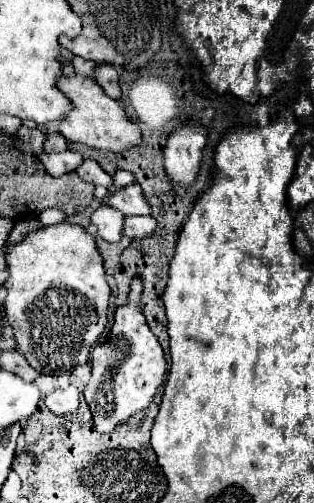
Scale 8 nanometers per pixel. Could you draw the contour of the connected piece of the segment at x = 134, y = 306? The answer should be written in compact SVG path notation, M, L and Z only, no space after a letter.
M135 276L131 280L127 304L115 310L115 324L111 328L109 340L105 344L99 344L91 356L93 376L83 390L83 396L89 404L95 430L99 434L111 434L117 426L125 424L135 412L147 408L165 380L167 360L157 336L151 332L143 314L141 294L143 282L139 276Z

